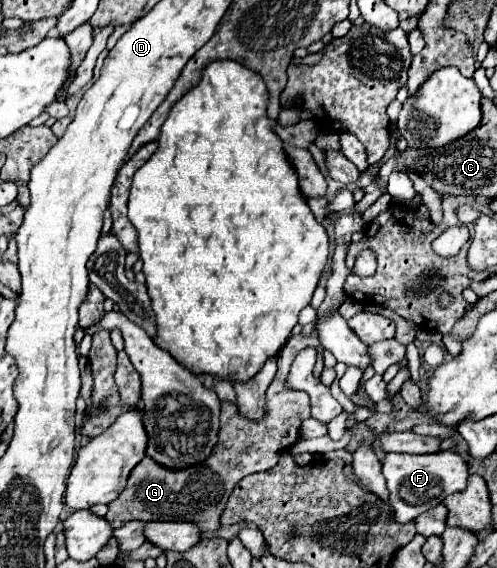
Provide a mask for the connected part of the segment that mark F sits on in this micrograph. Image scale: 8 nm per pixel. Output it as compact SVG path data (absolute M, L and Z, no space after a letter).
M438 451L428 455L386 453L382 459L382 475L390 491L390 503L396 511L396 521L410 523L416 519L416 515L442 503L444 497L462 491L468 479L468 465L454 451Z

